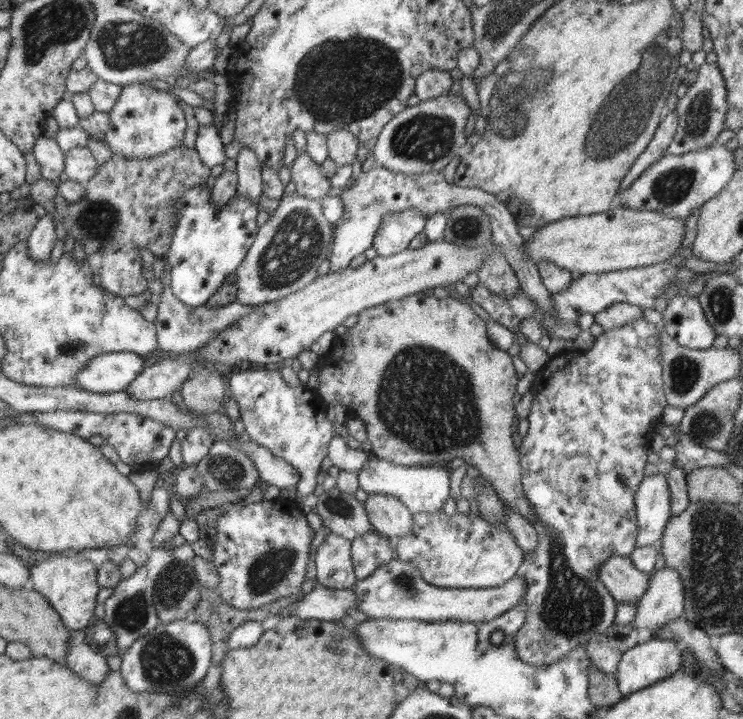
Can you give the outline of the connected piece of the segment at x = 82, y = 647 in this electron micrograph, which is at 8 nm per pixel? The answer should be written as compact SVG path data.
M75 639L69 640L65 665L93 685L99 685L110 670L105 656L98 654L88 644Z

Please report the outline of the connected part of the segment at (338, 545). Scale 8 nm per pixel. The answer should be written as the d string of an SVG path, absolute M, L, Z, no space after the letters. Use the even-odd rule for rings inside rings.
M327 534L316 551L315 581L332 589L353 588L357 579L351 557L351 540Z

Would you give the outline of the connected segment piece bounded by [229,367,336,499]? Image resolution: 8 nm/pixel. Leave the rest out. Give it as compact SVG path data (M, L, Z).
M245 367L231 371L229 382L231 397L239 406L245 437L298 470L297 499L315 494L320 466L327 456L330 440L336 435L332 422L326 419L329 404L306 385L290 387L280 378L278 370Z

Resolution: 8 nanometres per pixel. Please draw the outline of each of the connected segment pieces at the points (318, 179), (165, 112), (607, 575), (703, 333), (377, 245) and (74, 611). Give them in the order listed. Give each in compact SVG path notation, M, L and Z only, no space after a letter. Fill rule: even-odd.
M297 151L290 169L291 182L296 184L296 193L301 197L321 200L331 189L331 182L324 176L321 165L314 162L306 151Z
M142 83L124 85L118 102L110 109L109 127L105 130L105 143L113 154L135 158L158 156L171 148L183 145L186 119L177 100L167 92L144 86Z
M610 556L602 568L598 568L598 579L617 603L638 602L646 592L650 575L636 569L629 556Z
M682 295L674 297L667 304L661 317L665 331L674 337L680 346L698 351L708 350L708 348L713 346L717 336L714 329L710 326L708 319L704 316L703 308L696 297L685 297Z
M416 209L390 213L383 218L372 247L378 256L392 256L407 248L424 231L427 218Z
M47 553L30 567L30 585L51 604L62 617L65 627L70 631L82 630L94 616L96 595L101 589L97 583L97 568L89 560L73 553Z

